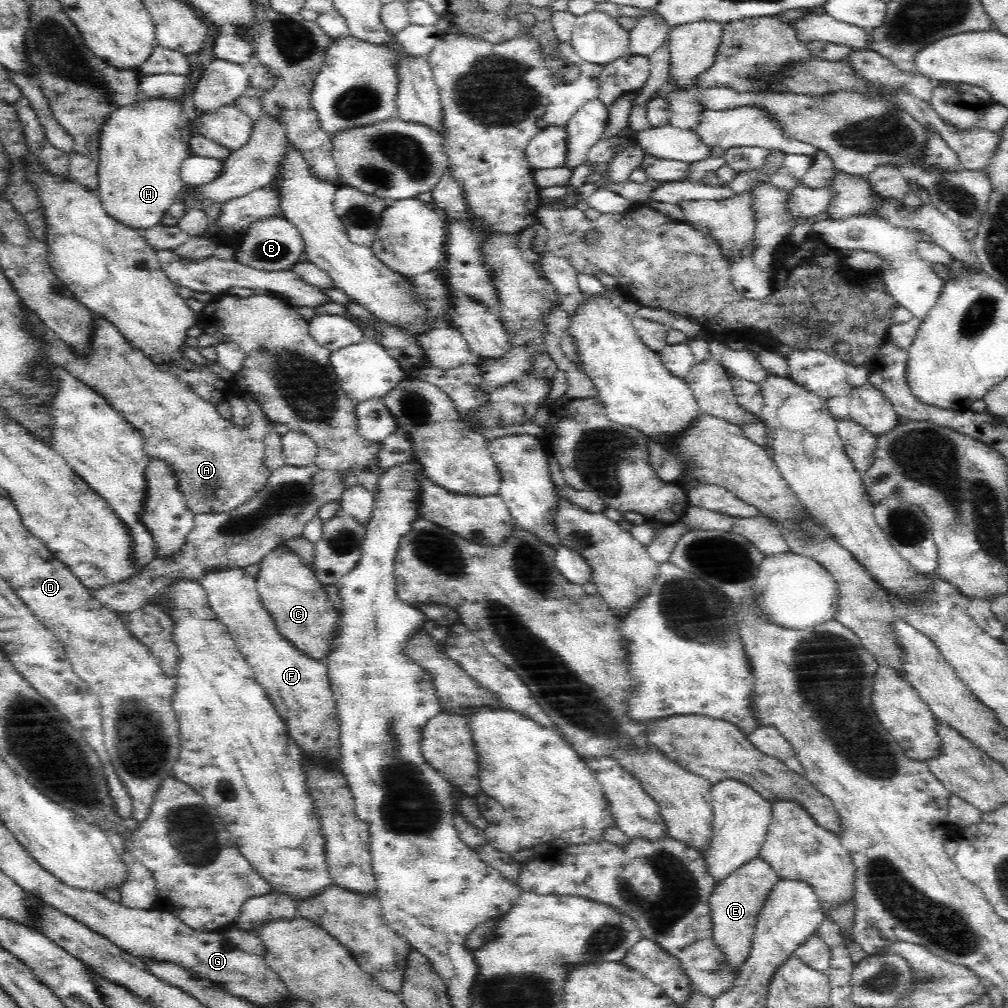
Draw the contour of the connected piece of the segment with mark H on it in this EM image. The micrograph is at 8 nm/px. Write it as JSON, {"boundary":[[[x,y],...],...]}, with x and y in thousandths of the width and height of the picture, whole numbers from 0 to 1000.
{"boundary":[[[143,99],[143,101],[141,101],[138,105],[129,105],[129,107],[117,109],[117,111],[111,115],[107,124],[103,125],[102,133],[100,134],[100,155],[97,165],[97,176],[99,176],[99,179],[96,194],[101,200],[100,203],[102,204],[102,207],[109,216],[112,216],[123,225],[135,228],[139,232],[142,232],[145,228],[154,227],[155,224],[159,224],[159,222],[162,221],[162,216],[165,214],[167,208],[169,208],[169,204],[171,204],[171,202],[175,199],[180,198],[180,191],[184,187],[184,181],[180,174],[180,166],[183,159],[189,155],[189,150],[183,142],[183,130],[181,130],[179,125],[178,112],[179,105],[176,105],[176,103],[170,103],[170,101],[164,101],[164,99],[155,99],[155,101]]]}

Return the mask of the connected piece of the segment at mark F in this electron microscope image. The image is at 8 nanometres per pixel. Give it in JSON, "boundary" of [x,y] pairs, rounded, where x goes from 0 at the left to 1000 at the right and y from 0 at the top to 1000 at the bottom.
{"boundary":[[[240,564],[220,565],[220,567],[205,569],[198,580],[203,585],[203,593],[210,608],[214,610],[214,614],[233,636],[235,643],[249,662],[254,678],[260,681],[273,700],[275,707],[282,713],[286,721],[286,728],[298,742],[302,755],[306,759],[314,760],[314,762],[320,764],[321,767],[328,768],[328,770],[331,770],[332,767],[340,767],[335,697],[333,691],[331,691],[331,684],[329,684],[324,659],[304,652],[303,649],[292,644],[276,628],[270,611],[266,608],[258,593],[254,571],[252,572]]]}

